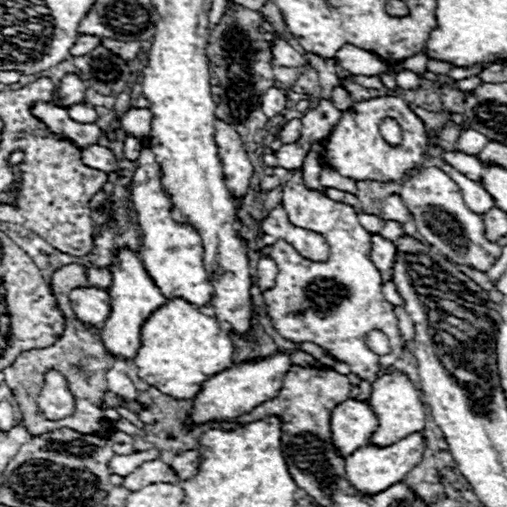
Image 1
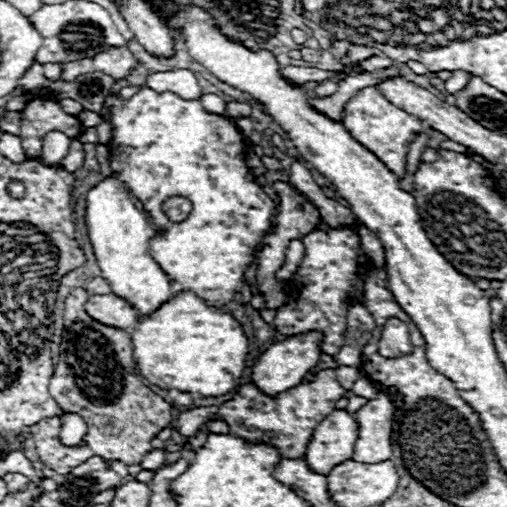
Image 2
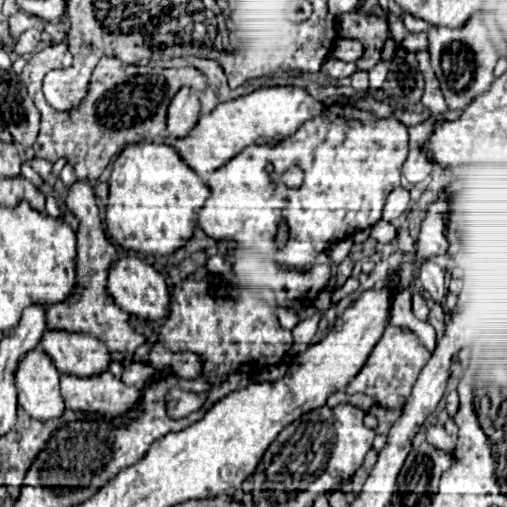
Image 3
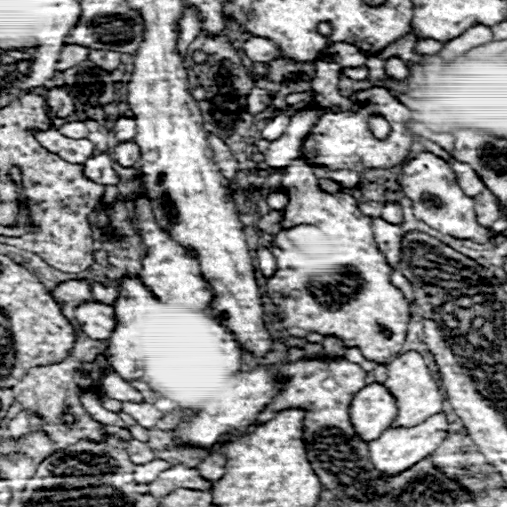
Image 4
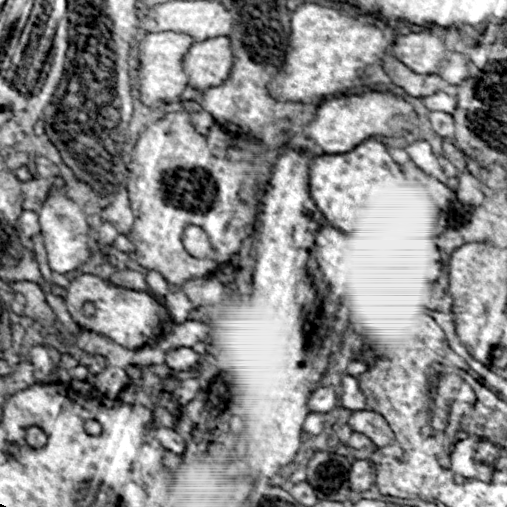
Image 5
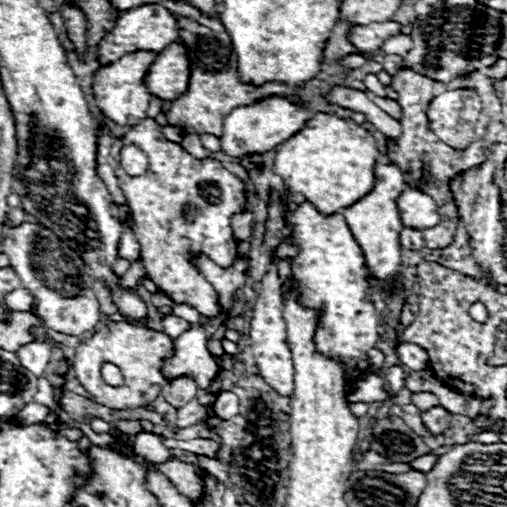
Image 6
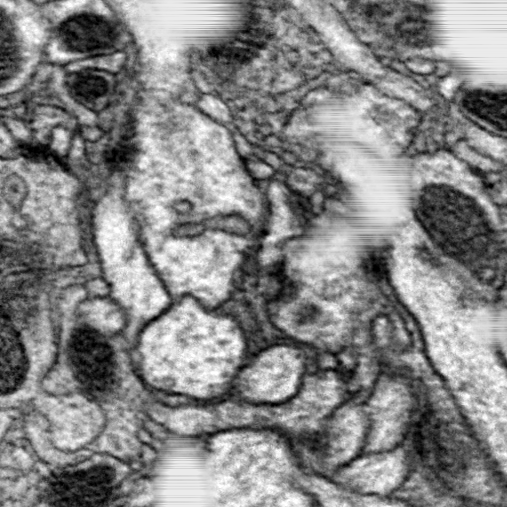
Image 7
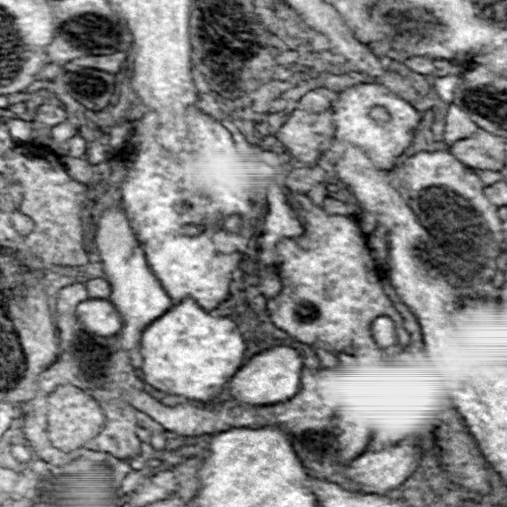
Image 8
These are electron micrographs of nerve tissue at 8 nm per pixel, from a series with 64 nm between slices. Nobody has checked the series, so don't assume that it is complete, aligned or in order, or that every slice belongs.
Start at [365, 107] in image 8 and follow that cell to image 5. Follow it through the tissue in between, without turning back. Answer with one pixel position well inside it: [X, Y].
[134, 318]

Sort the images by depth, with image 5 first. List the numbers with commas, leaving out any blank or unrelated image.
5, 4, 1, 6, 8, 7, 3, 2

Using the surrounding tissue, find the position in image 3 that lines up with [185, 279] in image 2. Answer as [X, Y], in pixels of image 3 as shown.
[222, 187]

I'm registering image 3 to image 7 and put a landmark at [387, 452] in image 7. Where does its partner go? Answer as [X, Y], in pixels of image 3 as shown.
[67, 403]

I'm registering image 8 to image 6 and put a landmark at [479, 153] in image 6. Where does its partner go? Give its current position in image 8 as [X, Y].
[43, 382]

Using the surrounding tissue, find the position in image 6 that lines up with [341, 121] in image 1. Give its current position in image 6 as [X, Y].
[161, 382]

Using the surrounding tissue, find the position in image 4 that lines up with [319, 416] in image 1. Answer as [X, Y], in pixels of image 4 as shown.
[333, 409]

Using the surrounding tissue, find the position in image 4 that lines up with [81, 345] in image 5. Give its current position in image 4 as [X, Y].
[370, 97]

